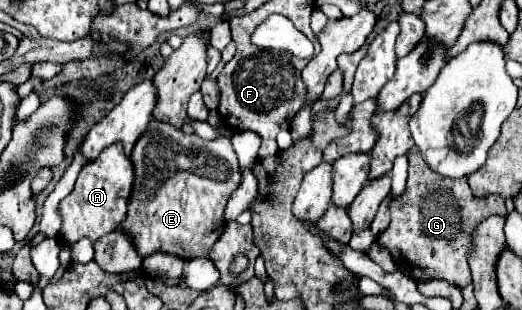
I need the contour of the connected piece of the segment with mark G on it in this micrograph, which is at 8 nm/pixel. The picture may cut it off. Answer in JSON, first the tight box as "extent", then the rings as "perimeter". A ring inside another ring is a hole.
{"extent":[377,148,505,288],"perimeter":[[[415,148],[409,150],[407,158],[409,178],[405,192],[401,196],[391,196],[391,222],[389,228],[377,236],[377,242],[391,252],[395,266],[413,280],[447,280],[449,284],[463,288],[471,284],[471,268],[467,258],[473,242],[473,232],[487,216],[505,216],[505,200],[499,194],[489,194],[483,198],[473,196],[465,176],[449,180],[435,174]],[[411,194],[421,196],[411,198]]]}

